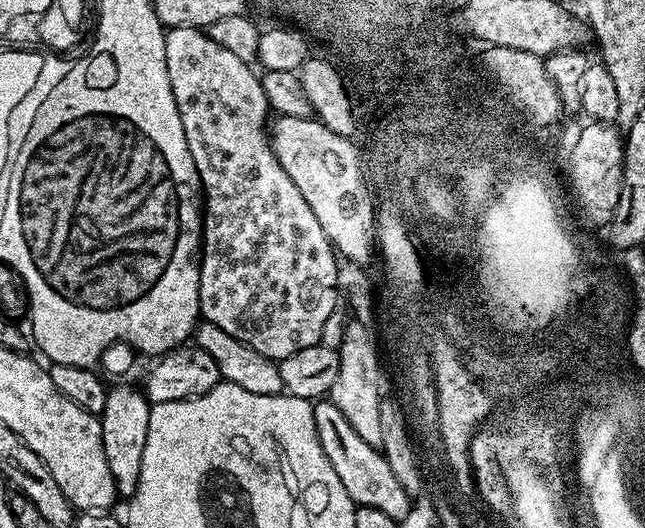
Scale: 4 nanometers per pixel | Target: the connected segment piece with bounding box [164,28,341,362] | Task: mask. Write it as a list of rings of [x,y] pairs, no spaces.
[[[168,28],[164,38],[164,70],[170,74],[170,86],[172,87],[172,102],[178,106],[178,114],[182,118],[182,130],[186,130],[186,146],[190,146],[190,154],[196,163],[196,169],[200,175],[200,186],[202,189],[202,255],[200,256],[200,314],[207,323],[218,326],[218,330],[226,330],[227,334],[236,338],[238,342],[250,346],[254,350],[258,350],[258,354],[262,354],[267,360],[275,360],[277,362],[290,358],[290,354],[298,354],[298,350],[306,350],[306,346],[314,346],[320,343],[322,338],[322,326],[326,326],[326,318],[330,318],[332,312],[337,311],[336,294],[341,291],[338,282],[338,253],[333,248],[330,238],[326,238],[326,230],[322,230],[318,217],[315,216],[314,210],[310,210],[306,198],[302,198],[302,190],[298,190],[298,186],[294,186],[294,182],[290,178],[290,174],[286,174],[286,170],[282,170],[282,166],[278,162],[278,158],[272,153],[272,146],[269,137],[266,135],[266,129],[270,124],[270,107],[266,98],[266,90],[262,88],[262,82],[258,75],[257,69],[253,67],[247,60],[237,58],[235,54],[230,54],[230,50],[225,50],[223,46],[218,46],[218,42],[214,42],[208,36],[207,31],[199,28]]]

